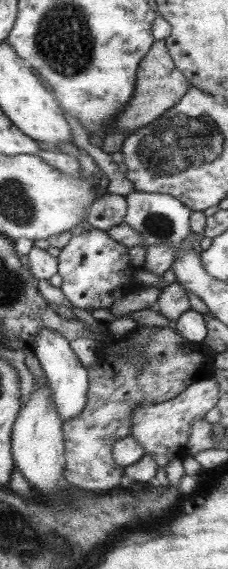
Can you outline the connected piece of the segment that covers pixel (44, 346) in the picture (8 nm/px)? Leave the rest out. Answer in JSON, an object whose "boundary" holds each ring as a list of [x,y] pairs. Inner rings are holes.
{"boundary":[[[40,330],[40,332],[36,332],[31,350],[44,372],[53,407],[56,407],[61,421],[64,422],[66,419],[79,415],[86,402],[88,378],[85,368],[80,365],[80,361],[69,348],[68,340],[52,330]]]}

